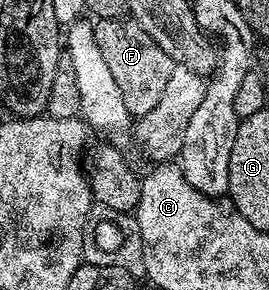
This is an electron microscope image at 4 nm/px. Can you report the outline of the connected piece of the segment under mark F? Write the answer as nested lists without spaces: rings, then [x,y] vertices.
[[[131,18],[119,20],[97,19],[94,24],[94,38],[98,42],[98,50],[102,50],[106,67],[114,74],[114,82],[118,82],[118,90],[122,90],[122,98],[126,102],[129,117],[139,118],[150,114],[154,106],[158,106],[158,98],[162,98],[162,90],[166,90],[166,82],[170,82],[174,61],[170,54],[142,26]]]

